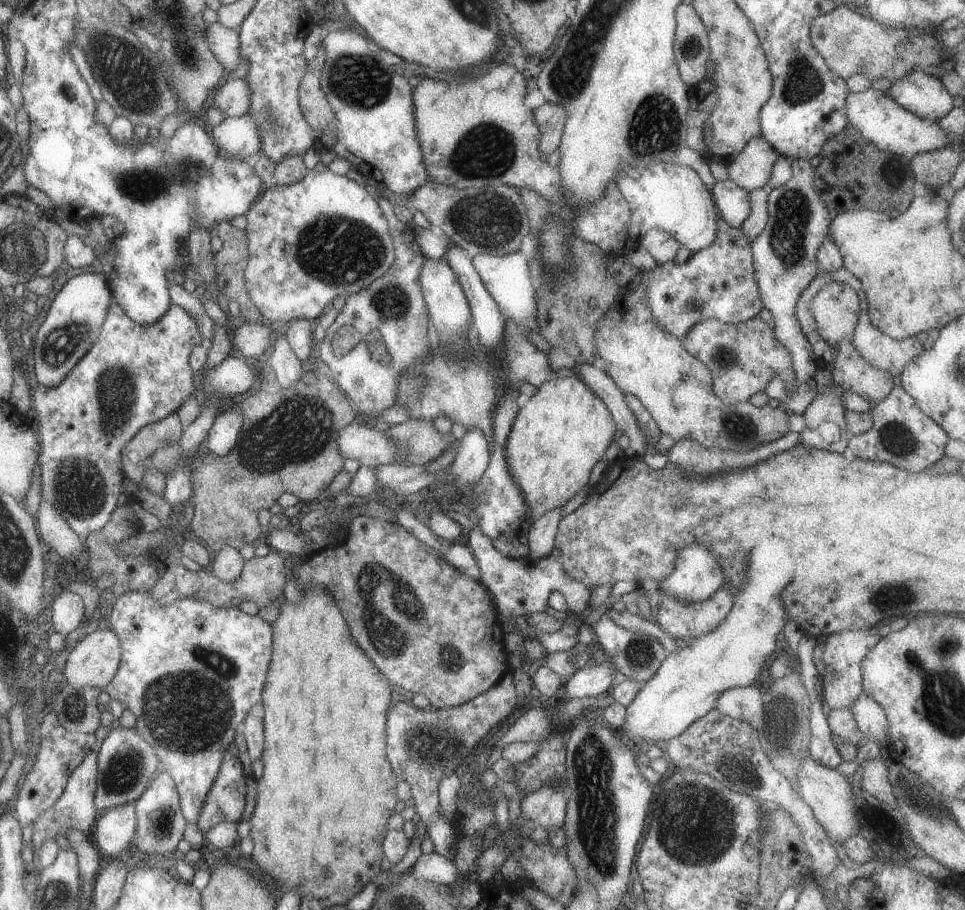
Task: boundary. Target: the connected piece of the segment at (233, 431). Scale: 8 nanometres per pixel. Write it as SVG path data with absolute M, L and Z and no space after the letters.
M223 409L221 414L215 416L209 428L203 449L219 457L226 455L238 442L242 425L242 414L236 409Z

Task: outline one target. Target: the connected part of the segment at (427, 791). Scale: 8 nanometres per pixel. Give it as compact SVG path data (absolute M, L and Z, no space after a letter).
M508 669L489 690L459 706L421 709L409 701L399 701L387 712L387 758L391 768L410 786L414 812L425 824L425 836L431 839L433 851L448 861L452 861L456 852L456 832L441 816L437 801L439 780L453 774L457 766L467 764L489 730L498 727L515 710L517 696L511 676L512 670Z

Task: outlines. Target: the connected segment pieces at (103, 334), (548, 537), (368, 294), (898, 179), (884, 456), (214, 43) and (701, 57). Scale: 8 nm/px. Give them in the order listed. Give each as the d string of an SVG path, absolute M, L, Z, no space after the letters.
M111 297L97 342L87 354L57 386L35 386L32 407L37 413L35 429L41 448L38 458L41 500L51 504L81 540L90 532L103 528L122 499L126 477L122 472L121 449L129 439L143 426L176 412L189 396L195 396L199 404L204 401L205 395L197 387L188 363L191 348L200 344L202 339L195 321L173 303L157 322L140 325L133 322Z
M554 508L532 522L527 538L529 557L538 559L549 556L554 547L555 533L561 516L563 514L560 508Z
M376 196L376 201L387 220L394 246L393 264L369 286L344 298L341 312L325 330L321 346L317 346L319 360L332 371L333 380L351 400L361 421L375 419L385 408L393 406L399 374L405 372L407 366L425 360L433 339L419 284L421 265L426 256L415 242L412 226L396 218L391 202L379 196Z
M850 124L825 140L819 158L821 162L813 170L813 186L831 218L847 210L860 211L861 206L872 211L903 212L918 190L909 160L879 150Z
M893 386L883 400L871 405L869 413L872 418L870 432L848 437L846 454L849 457L889 463L910 473L921 472L943 458L944 446L949 439L947 434L919 410L903 387Z
M218 21L208 24L205 28L205 40L209 44L211 54L228 73L237 68L241 54L239 54L239 39L236 29L227 28Z
M679 3L675 8L676 28L673 40L673 54L681 80L690 88L701 80L706 80L708 74L707 62L709 58L709 44L706 28L701 22L694 7Z

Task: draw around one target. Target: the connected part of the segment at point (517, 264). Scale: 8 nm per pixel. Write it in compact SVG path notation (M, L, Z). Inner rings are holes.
M519 251L503 256L477 254L477 256L471 257L471 262L475 270L477 270L485 290L497 303L506 320L511 320L511 322L515 322L519 326L525 326L529 330L537 330L535 284L529 274L529 261L527 258Z

